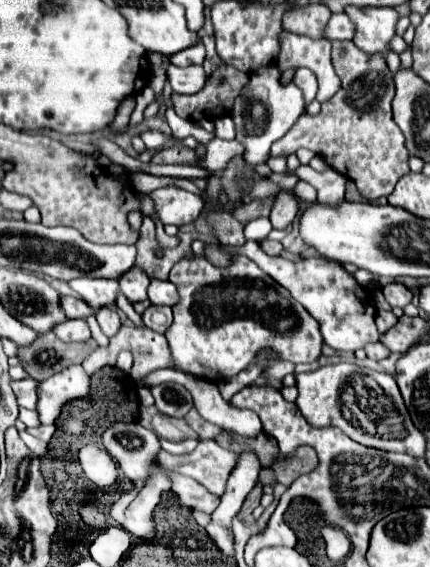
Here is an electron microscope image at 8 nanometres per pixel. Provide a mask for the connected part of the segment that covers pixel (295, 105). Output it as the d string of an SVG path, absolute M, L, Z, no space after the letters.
M276 65L262 67L250 75L250 85L242 89L242 97L234 103L234 115L230 115L236 123L236 139L244 143L244 163L248 169L254 169L258 163L268 161L268 151L274 141L278 141L302 115L304 97L302 91L294 85L280 85L280 71Z

